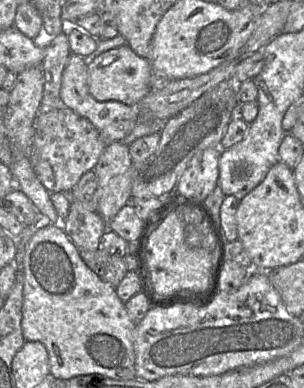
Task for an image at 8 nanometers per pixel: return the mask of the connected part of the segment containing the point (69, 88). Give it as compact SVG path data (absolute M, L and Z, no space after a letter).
M71 54L62 74L60 97L64 105L78 115L88 119L100 133L105 145L119 142L127 137L140 121L142 113L135 106L119 101L98 101L89 92L88 64L77 54Z

